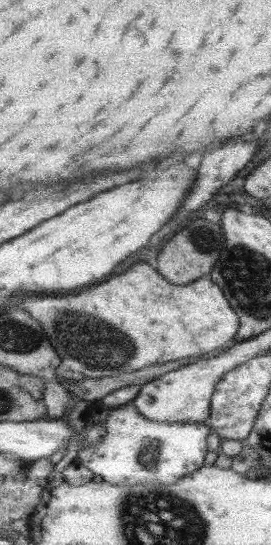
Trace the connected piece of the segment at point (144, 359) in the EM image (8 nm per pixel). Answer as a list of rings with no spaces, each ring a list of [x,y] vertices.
[[[136,264],[126,274],[116,276],[92,290],[78,296],[66,296],[64,300],[52,300],[46,296],[26,298],[21,306],[30,316],[38,318],[46,334],[50,334],[52,346],[62,357],[62,369],[77,372],[84,378],[104,378],[113,373],[132,373],[146,366],[184,360],[208,354],[235,341],[241,330],[241,319],[230,306],[227,295],[212,278],[202,277],[186,286],[172,283],[150,264]]]

